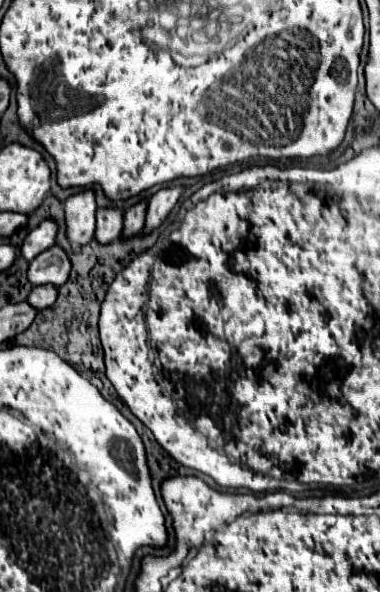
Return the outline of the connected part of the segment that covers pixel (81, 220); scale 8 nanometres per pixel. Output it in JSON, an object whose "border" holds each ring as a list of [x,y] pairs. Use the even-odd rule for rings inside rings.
{"border":[[[82,190],[64,202],[68,238],[74,244],[88,244],[96,232],[96,194]]]}

